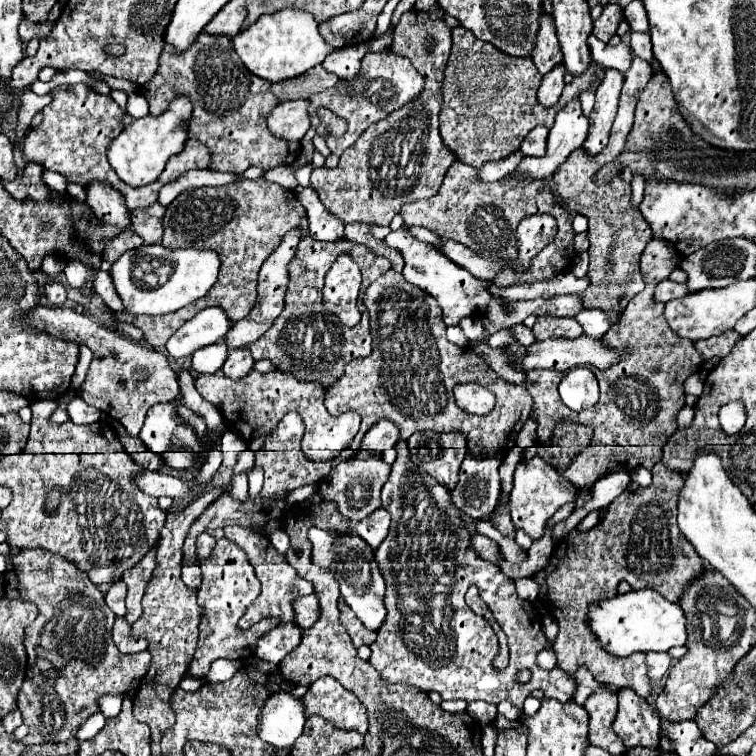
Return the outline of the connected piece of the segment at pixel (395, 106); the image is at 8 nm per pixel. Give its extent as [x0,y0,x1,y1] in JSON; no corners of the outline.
[310,49,424,155]

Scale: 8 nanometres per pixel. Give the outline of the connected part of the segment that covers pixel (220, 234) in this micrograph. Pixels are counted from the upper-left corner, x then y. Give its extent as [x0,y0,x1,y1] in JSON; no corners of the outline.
[132,179,307,347]

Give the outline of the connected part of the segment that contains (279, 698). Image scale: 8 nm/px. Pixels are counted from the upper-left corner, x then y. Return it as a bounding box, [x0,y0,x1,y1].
[258,693,304,747]

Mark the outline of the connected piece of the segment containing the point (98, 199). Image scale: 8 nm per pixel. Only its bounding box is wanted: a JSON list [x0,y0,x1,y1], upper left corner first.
[86,181,130,229]

